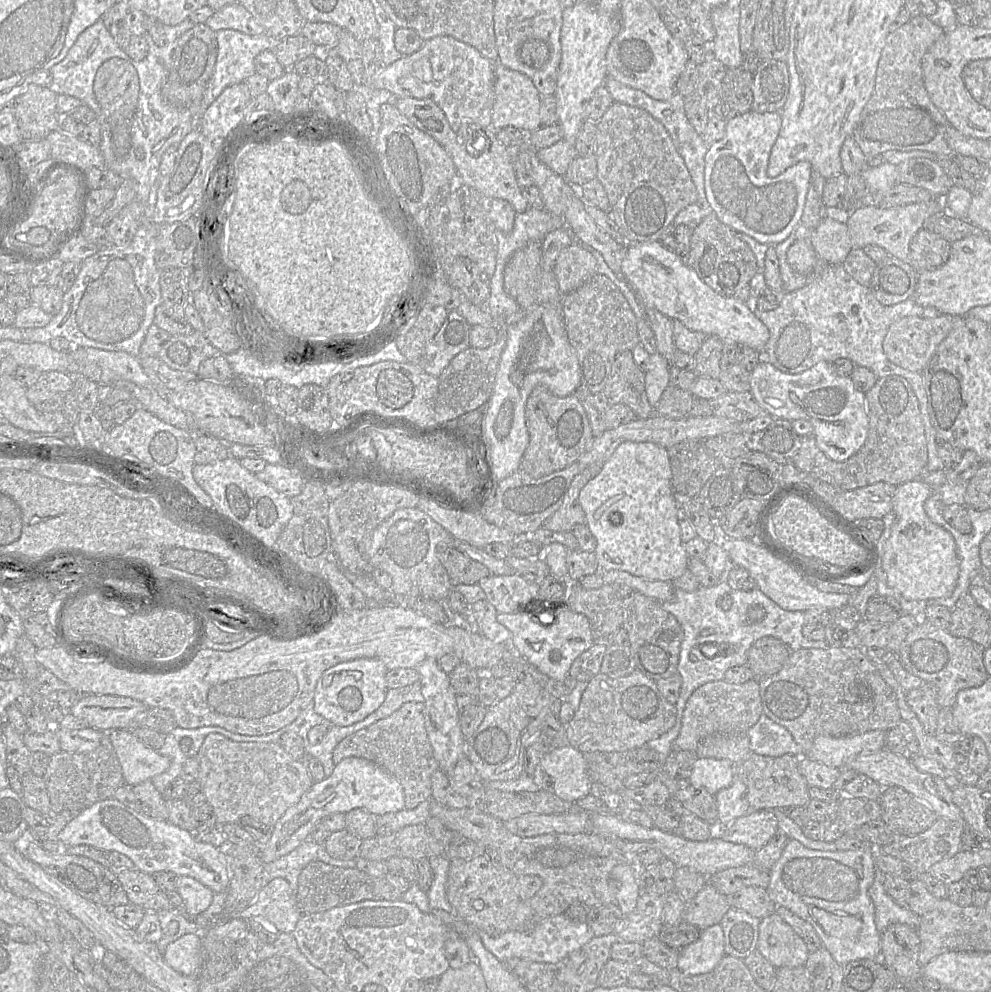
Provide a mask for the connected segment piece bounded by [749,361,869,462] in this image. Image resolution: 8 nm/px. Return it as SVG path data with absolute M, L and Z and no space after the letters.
M761 361L750 372L750 390L757 404L774 418L788 421L807 420L813 426L813 433L819 449L831 460L844 462L857 453L865 444L869 417L865 394L857 390L849 376L841 376L832 367L832 363L819 362L807 371L799 374L786 374L767 361Z

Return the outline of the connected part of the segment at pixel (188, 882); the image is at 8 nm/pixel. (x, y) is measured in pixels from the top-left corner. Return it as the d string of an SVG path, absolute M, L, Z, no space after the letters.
M180 876L177 882L178 892L183 899L185 912L194 917L205 911L212 903L214 892L188 876Z

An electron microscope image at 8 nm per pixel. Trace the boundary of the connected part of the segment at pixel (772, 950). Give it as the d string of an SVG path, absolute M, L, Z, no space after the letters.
M776 913L760 920L757 951L776 969L804 966L810 953L804 940Z

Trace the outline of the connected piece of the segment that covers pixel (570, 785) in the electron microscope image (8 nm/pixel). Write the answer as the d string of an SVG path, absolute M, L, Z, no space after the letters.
M571 745L546 754L540 766L552 778L553 792L562 800L575 803L590 794L584 753Z

